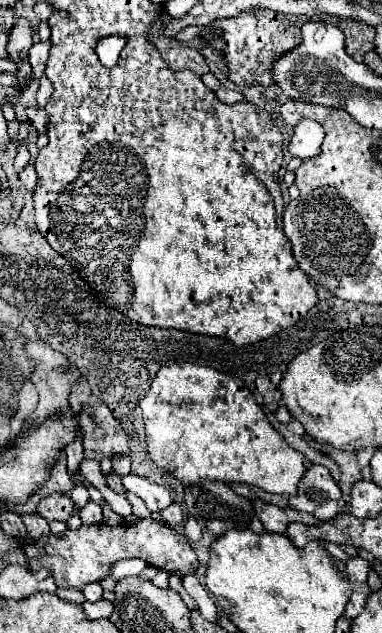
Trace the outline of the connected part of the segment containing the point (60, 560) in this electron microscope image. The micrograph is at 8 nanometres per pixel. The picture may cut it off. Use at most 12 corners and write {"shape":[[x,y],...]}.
{"shape":[[164,523],[82,525],[26,545],[58,587],[102,581],[122,559],[196,573],[188,539]]}

